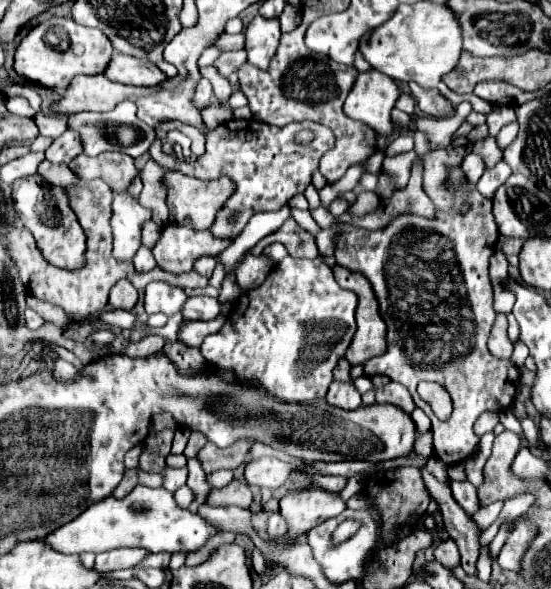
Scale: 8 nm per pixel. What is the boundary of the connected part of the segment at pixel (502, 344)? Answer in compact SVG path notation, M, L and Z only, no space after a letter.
M497 314L495 318L495 326L489 338L489 350L497 358L511 358L513 354L513 344L507 336L507 316L505 314Z

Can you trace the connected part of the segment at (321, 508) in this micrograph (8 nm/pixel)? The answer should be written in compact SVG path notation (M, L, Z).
M315 482L291 488L279 500L279 504L281 504L281 514L289 522L287 538L297 538L297 540L305 536L305 530L311 530L313 526L321 524L327 518L339 516L343 508L347 508L343 506L339 492L329 492Z

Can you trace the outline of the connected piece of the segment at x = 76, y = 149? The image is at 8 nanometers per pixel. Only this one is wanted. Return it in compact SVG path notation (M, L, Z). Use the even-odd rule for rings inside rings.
M67 130L45 150L45 158L55 164L69 164L81 152L81 140L77 138L77 134L71 134L71 130Z

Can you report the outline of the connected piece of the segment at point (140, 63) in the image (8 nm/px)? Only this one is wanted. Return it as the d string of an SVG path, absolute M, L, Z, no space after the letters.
M113 54L113 62L109 64L109 70L105 70L105 76L113 82L131 84L131 86L159 86L167 80L167 76L149 60L125 56L125 54Z

